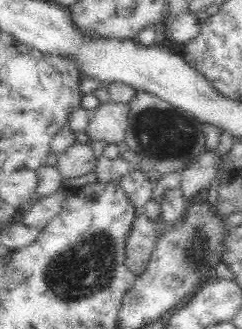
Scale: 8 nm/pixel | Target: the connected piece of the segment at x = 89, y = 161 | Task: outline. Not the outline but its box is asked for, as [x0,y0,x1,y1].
[53,142,97,180]

